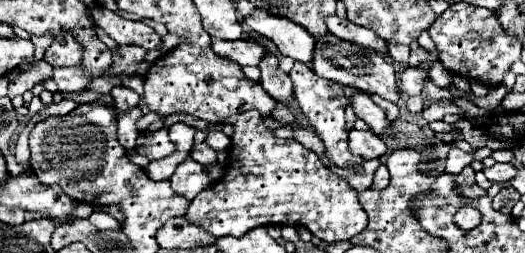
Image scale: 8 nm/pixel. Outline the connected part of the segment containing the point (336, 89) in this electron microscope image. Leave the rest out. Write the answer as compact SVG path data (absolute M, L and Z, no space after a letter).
M295 63L293 71L289 73L293 81L293 91L295 99L303 111L303 115L309 119L313 131L323 139L325 143L325 153L327 157L337 165L337 167L361 167L363 159L355 157L349 147L347 147L347 131L345 131L345 107L347 99L343 93L343 85L331 83L329 79L319 79L305 63Z

